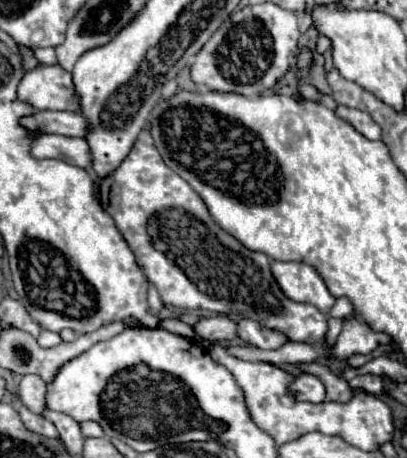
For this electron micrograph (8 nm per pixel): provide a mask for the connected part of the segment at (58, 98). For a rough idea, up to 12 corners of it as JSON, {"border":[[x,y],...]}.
{"border":[[39,63],[17,99],[37,111],[79,111],[71,73]]}

